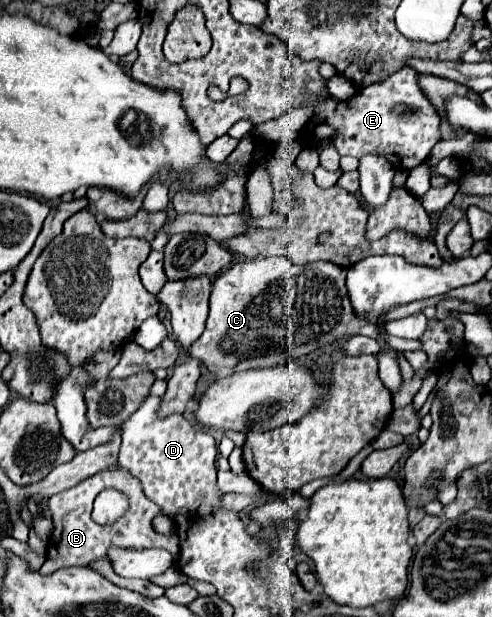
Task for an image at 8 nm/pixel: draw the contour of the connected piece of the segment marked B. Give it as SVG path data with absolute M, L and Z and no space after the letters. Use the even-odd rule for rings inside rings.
M125 468L99 472L99 474L83 480L81 484L51 496L49 498L49 512L51 512L55 528L53 528L53 534L47 542L47 560L39 570L41 574L51 574L51 572L65 568L65 566L89 566L93 560L105 558L109 546L123 546L123 548L137 548L137 550L165 548L167 552L171 552L177 558L177 550L179 550L177 538L157 534L151 528L153 516L161 514L159 506L155 506L151 500L145 498L145 494L141 490L141 482L137 478L133 478ZM107 488L113 488L113 490L119 490L121 494L125 494L129 500L129 508L113 524L95 524L91 520L93 502L95 502L97 494Z

